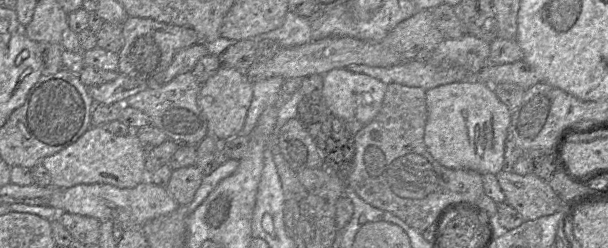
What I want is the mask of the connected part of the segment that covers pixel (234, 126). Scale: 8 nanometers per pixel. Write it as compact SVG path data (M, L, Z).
M221 65L218 71L202 84L198 95L198 105L207 121L207 135L224 141L239 135L244 127L252 97L253 82L245 72Z

